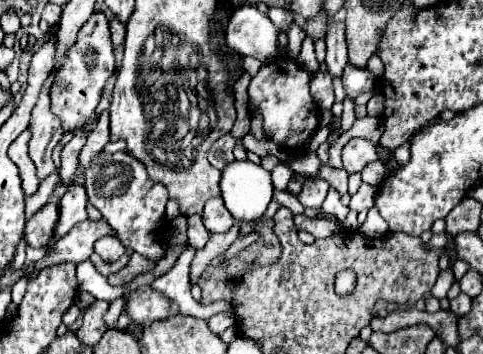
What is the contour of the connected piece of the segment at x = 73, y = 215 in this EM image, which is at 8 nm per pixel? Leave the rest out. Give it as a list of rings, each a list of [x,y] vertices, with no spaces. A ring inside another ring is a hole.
[[[78,184],[70,186],[68,192],[60,198],[60,202],[58,202],[60,216],[58,216],[58,222],[56,222],[56,228],[54,228],[54,236],[52,236],[52,240],[50,240],[50,244],[46,248],[48,252],[52,250],[52,244],[60,236],[64,236],[74,224],[78,224],[80,220],[88,218],[88,214],[86,214],[86,200],[88,200],[86,190],[84,190],[84,186],[78,186]]]

